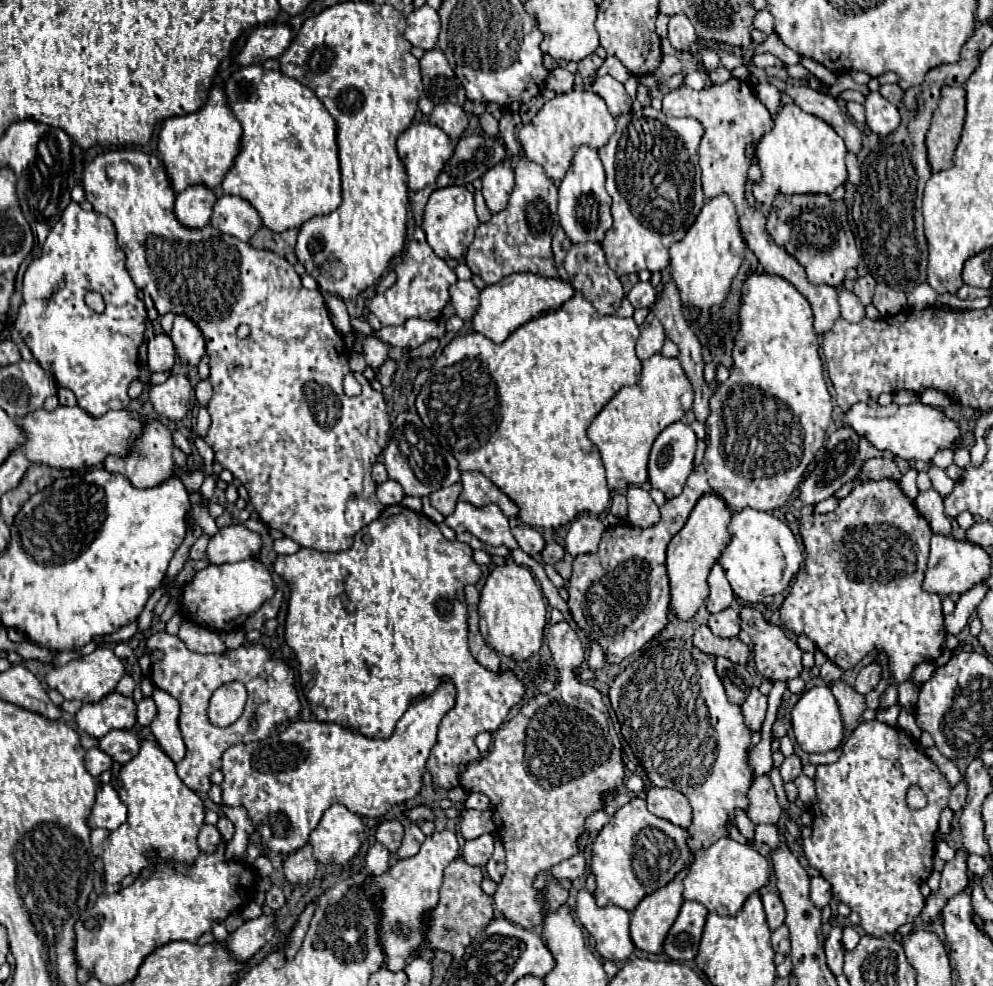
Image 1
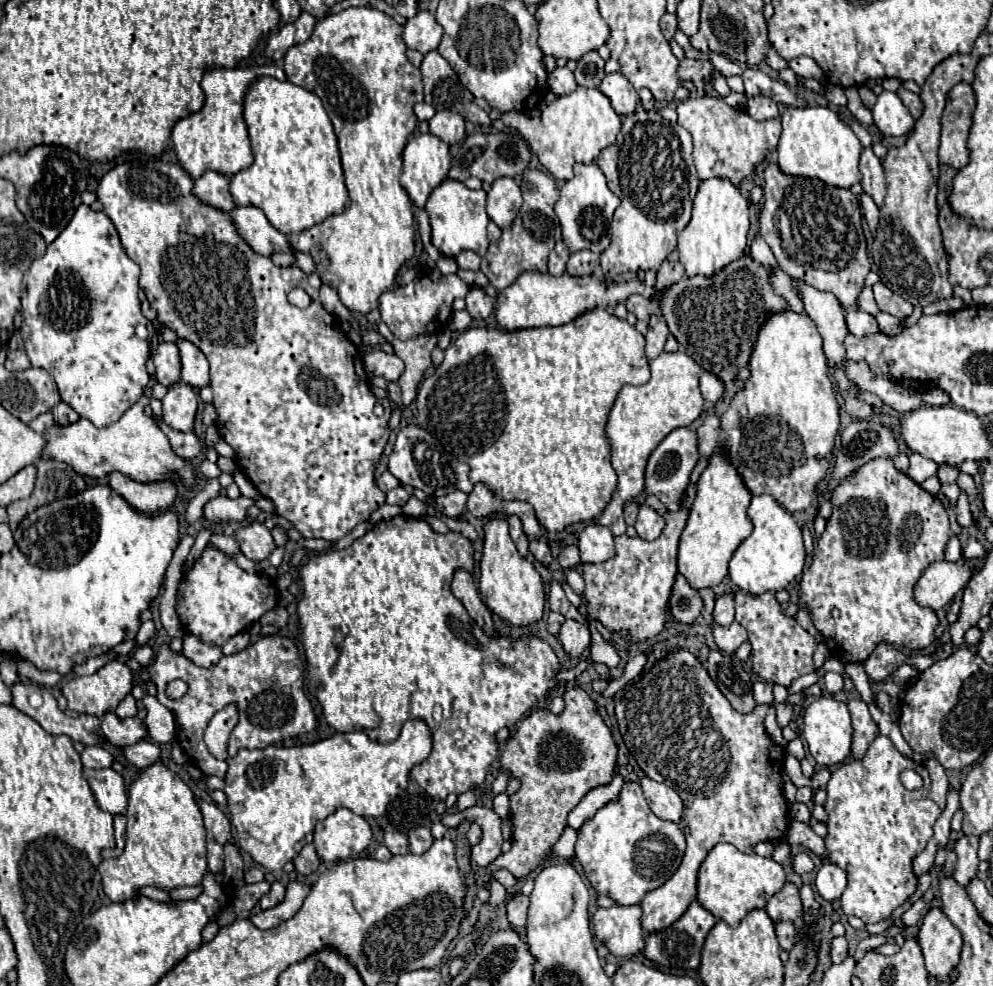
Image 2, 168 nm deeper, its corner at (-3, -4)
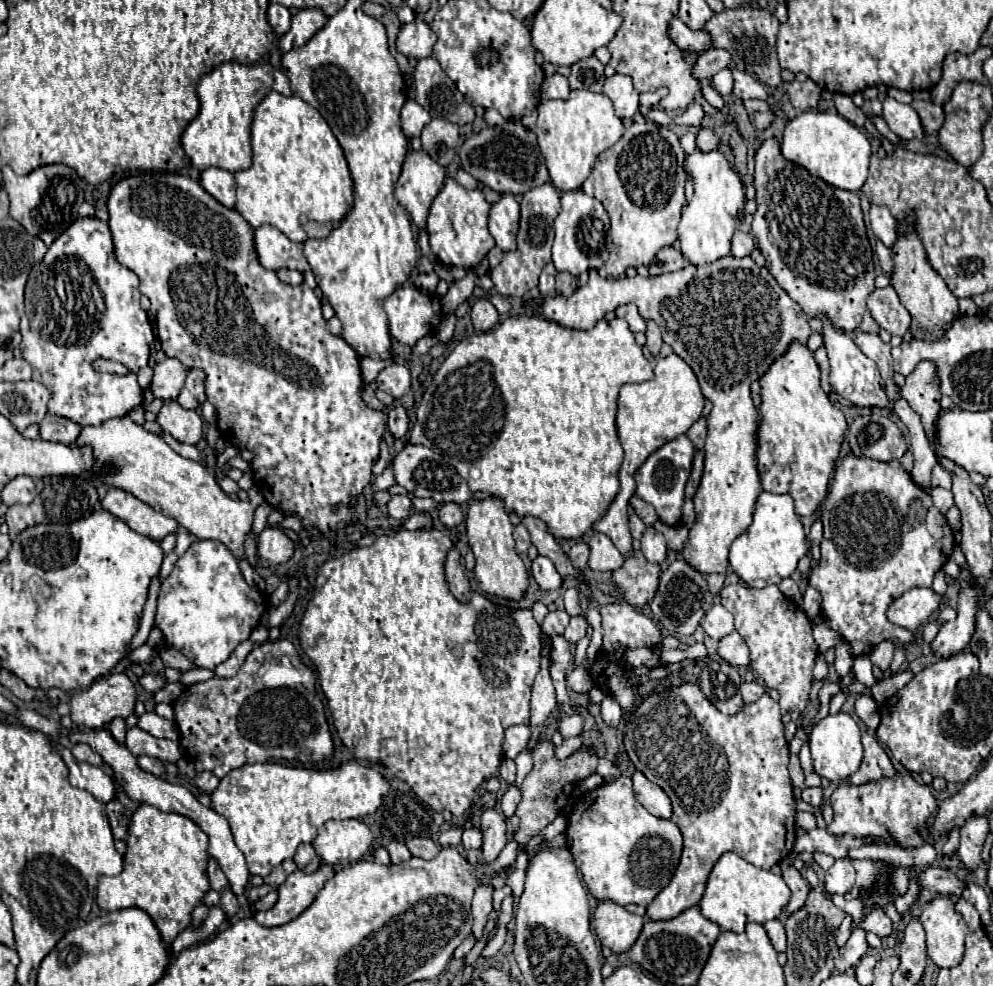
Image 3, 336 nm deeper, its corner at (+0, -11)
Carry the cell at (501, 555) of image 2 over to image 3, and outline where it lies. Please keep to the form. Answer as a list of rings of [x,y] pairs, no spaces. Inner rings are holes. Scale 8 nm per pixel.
[[[490,497],[486,501],[476,501],[470,505],[466,515],[466,535],[470,549],[476,557],[474,567],[474,579],[478,583],[480,593],[502,597],[508,601],[520,601],[528,591],[528,571],[522,563],[522,559],[514,551],[514,539],[512,539],[512,523],[504,511],[504,503],[496,497]]]

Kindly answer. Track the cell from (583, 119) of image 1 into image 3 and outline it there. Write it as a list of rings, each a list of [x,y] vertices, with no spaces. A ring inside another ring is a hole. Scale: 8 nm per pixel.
[[[570,91],[568,101],[542,101],[538,105],[534,133],[538,137],[538,147],[544,155],[552,185],[558,191],[572,191],[590,175],[596,157],[622,137],[624,125],[614,115],[612,101],[604,93]]]

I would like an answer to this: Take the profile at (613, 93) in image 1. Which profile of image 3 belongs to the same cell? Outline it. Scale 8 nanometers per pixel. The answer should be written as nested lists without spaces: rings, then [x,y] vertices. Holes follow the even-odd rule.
[[[614,75],[608,77],[602,89],[604,95],[608,95],[614,103],[616,115],[624,121],[630,123],[634,113],[638,111],[638,91],[632,85],[632,79],[628,75]]]

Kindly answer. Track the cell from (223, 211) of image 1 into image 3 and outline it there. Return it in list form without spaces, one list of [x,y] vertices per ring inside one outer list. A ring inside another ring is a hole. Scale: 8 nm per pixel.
[[[262,225],[254,229],[254,247],[260,259],[260,265],[266,269],[296,269],[300,273],[306,273],[308,261],[304,259],[302,245],[290,241],[284,233],[280,233],[272,225]]]

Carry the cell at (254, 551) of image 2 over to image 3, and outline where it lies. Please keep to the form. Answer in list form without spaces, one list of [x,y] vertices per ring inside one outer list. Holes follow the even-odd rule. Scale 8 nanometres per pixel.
[[[266,527],[256,539],[256,547],[260,559],[258,563],[266,569],[288,561],[294,553],[294,543],[278,527]]]

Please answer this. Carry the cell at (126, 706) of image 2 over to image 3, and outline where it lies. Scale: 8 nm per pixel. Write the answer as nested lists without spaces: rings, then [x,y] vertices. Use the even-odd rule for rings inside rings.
[[[116,717],[112,723],[110,723],[110,733],[114,735],[114,739],[118,743],[124,743],[124,735],[126,735],[126,721],[122,717]]]

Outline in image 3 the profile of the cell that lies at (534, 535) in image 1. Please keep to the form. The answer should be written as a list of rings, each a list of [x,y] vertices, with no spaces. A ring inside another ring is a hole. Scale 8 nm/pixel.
[[[538,555],[534,561],[532,561],[532,575],[536,579],[536,583],[542,587],[542,589],[558,589],[562,585],[562,577],[560,573],[556,571],[554,563],[544,557],[544,555]]]

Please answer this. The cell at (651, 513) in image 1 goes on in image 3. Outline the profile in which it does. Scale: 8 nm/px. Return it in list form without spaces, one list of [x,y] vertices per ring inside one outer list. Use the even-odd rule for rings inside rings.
[[[646,527],[644,535],[640,539],[640,549],[650,563],[664,563],[666,561],[668,549],[666,549],[664,535],[660,531],[656,531],[654,527]]]

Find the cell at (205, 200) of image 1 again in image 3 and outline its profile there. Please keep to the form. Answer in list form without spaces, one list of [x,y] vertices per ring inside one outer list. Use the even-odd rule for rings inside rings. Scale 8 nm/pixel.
[[[208,167],[200,175],[200,185],[224,207],[232,209],[234,207],[234,175],[218,169],[218,167]]]

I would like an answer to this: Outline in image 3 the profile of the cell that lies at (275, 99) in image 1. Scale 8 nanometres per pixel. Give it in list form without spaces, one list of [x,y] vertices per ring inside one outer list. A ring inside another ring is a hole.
[[[270,91],[254,109],[252,121],[252,167],[238,171],[236,179],[236,211],[252,225],[260,227],[264,223],[280,229],[290,241],[304,243],[310,225],[332,225],[338,227],[344,215],[352,209],[352,179],[348,163],[344,159],[342,147],[332,135],[332,129],[324,117],[298,95],[284,97],[278,91]]]

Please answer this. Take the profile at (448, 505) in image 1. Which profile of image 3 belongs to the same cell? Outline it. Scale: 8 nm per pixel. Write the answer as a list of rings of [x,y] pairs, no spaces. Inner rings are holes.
[[[442,503],[440,505],[440,521],[446,527],[456,527],[458,523],[464,521],[464,513],[458,503]]]

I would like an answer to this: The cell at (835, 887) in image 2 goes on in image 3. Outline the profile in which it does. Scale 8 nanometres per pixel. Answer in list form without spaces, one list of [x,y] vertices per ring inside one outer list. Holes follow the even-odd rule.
[[[848,857],[836,859],[836,863],[824,875],[824,889],[830,895],[834,893],[846,895],[854,885],[854,877],[856,873],[854,873],[854,867],[850,865],[850,859]]]

